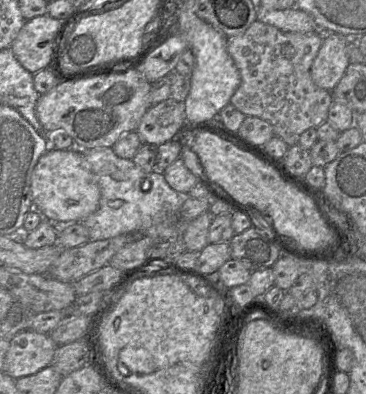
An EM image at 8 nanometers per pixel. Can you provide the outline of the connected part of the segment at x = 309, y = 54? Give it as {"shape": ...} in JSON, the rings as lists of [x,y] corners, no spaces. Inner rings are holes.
{"shape":[[[255,20],[239,36],[227,38],[227,51],[237,66],[241,82],[230,99],[230,103],[245,116],[261,118],[271,124],[275,136],[280,137],[289,147],[298,144],[300,135],[327,122],[328,112],[333,101],[332,93],[315,85],[310,69],[323,42],[321,32],[285,32],[273,25]]]}

